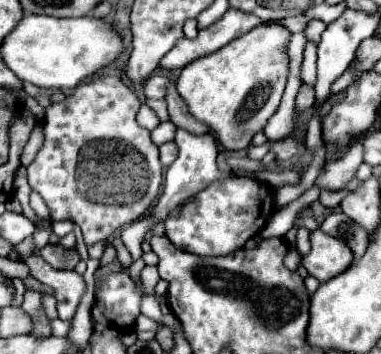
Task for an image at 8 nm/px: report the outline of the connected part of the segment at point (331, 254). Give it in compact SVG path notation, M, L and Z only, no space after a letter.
M322 230L310 232L310 242L312 250L304 256L304 266L308 274L320 282L328 282L330 278L342 274L354 262L352 250L344 242L338 242L338 238L322 234Z

